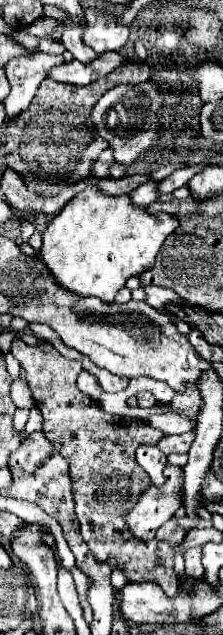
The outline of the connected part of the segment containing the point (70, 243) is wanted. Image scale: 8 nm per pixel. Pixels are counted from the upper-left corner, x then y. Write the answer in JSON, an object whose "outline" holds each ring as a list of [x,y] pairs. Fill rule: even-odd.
{"outline":[[[88,187],[48,223],[38,255],[62,289],[78,297],[98,297],[104,303],[114,303],[116,293],[130,277],[154,267],[160,245],[176,227],[178,219],[174,215],[148,215],[144,207],[132,205],[126,195],[108,197]]]}

